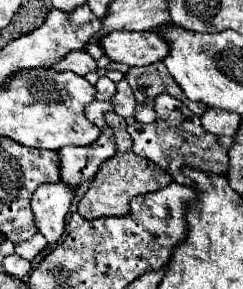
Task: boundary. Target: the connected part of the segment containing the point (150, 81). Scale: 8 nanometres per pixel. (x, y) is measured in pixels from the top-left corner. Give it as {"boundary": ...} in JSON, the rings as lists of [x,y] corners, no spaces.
{"boundary":[[[163,61],[159,63],[151,63],[147,67],[129,67],[129,71],[125,73],[127,83],[131,85],[133,93],[135,93],[135,101],[137,101],[137,109],[135,109],[135,119],[137,121],[147,121],[151,117],[151,109],[153,109],[153,99],[161,93],[169,93],[177,99],[185,99],[187,107],[195,113],[195,115],[203,115],[203,111],[207,109],[205,105],[197,105],[193,101],[189,101],[185,97],[185,93],[181,93],[181,87],[173,81],[171,73],[165,69]]]}

